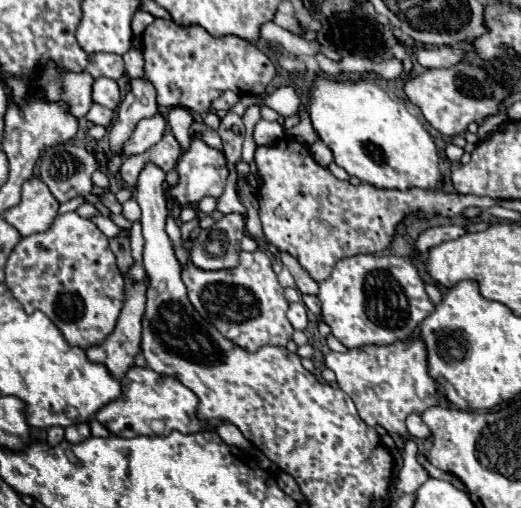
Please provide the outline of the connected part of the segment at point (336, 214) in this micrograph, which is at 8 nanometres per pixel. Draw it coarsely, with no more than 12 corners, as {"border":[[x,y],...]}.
{"border":[[307,145],[255,149],[265,239],[315,279],[413,211],[489,197],[351,185]]}

